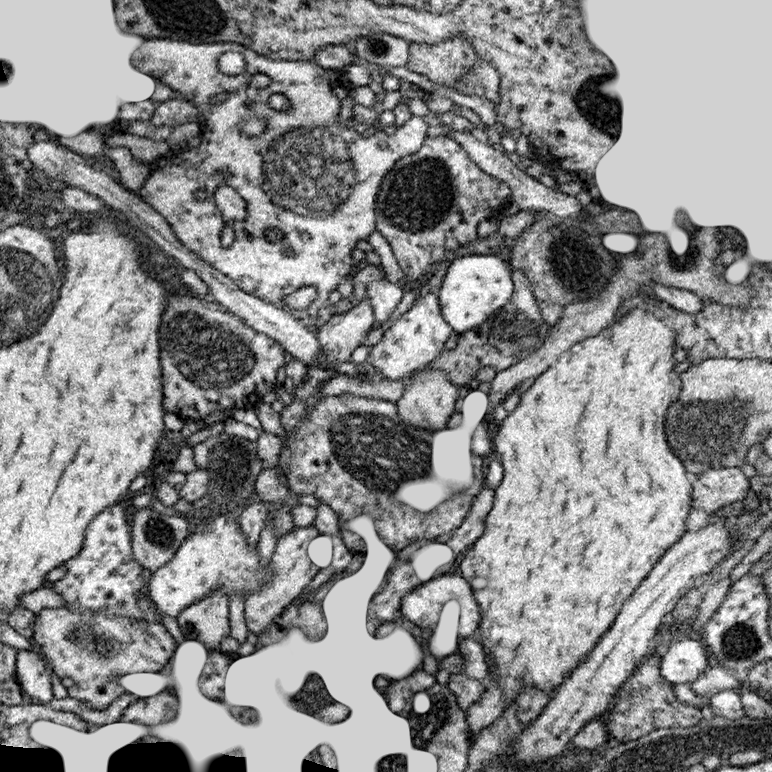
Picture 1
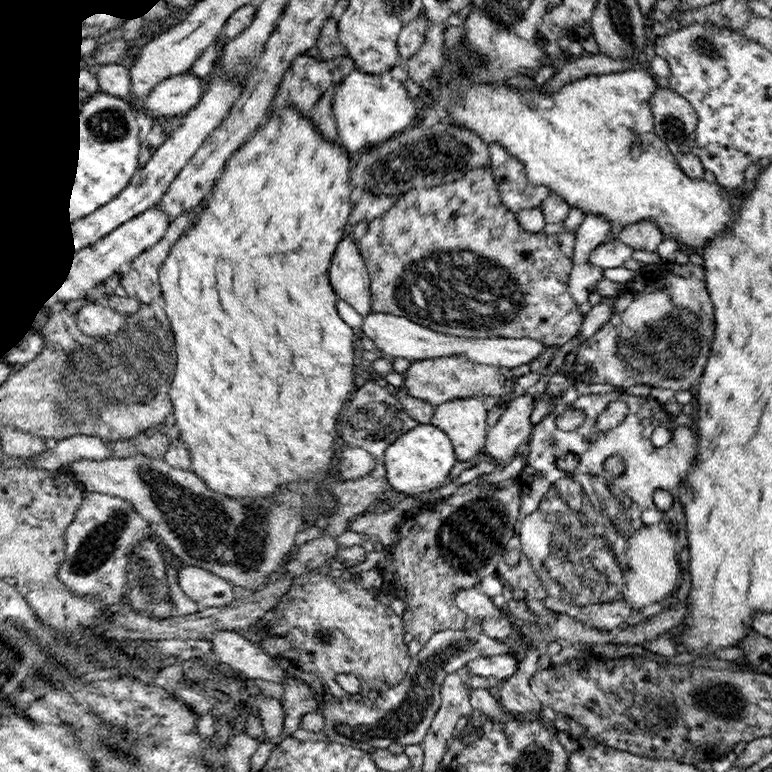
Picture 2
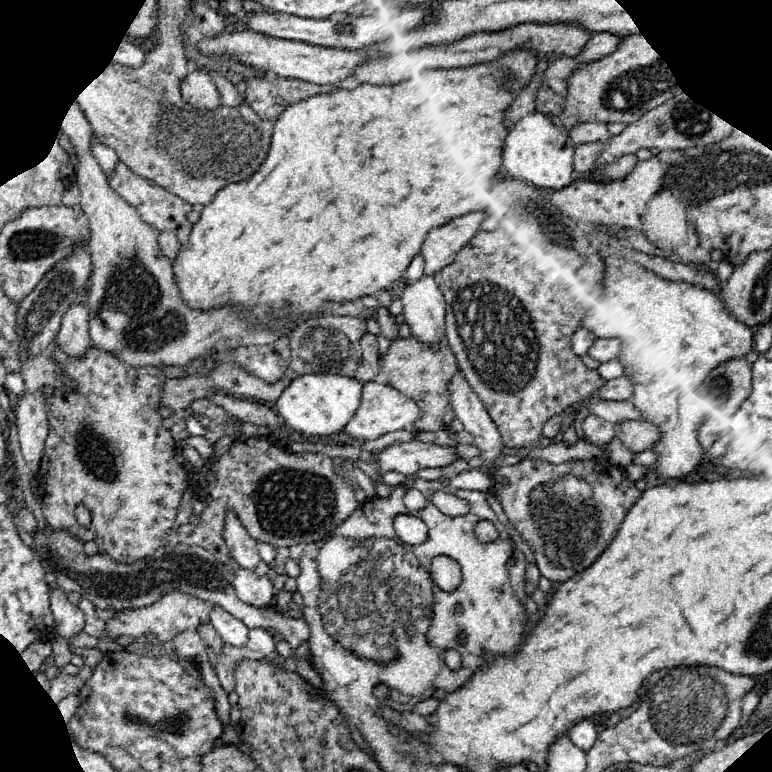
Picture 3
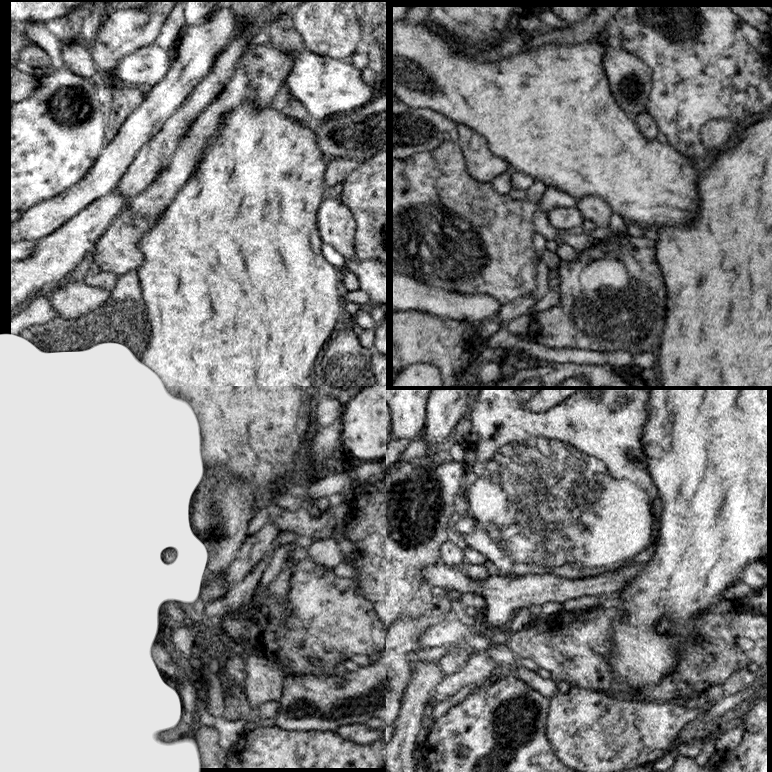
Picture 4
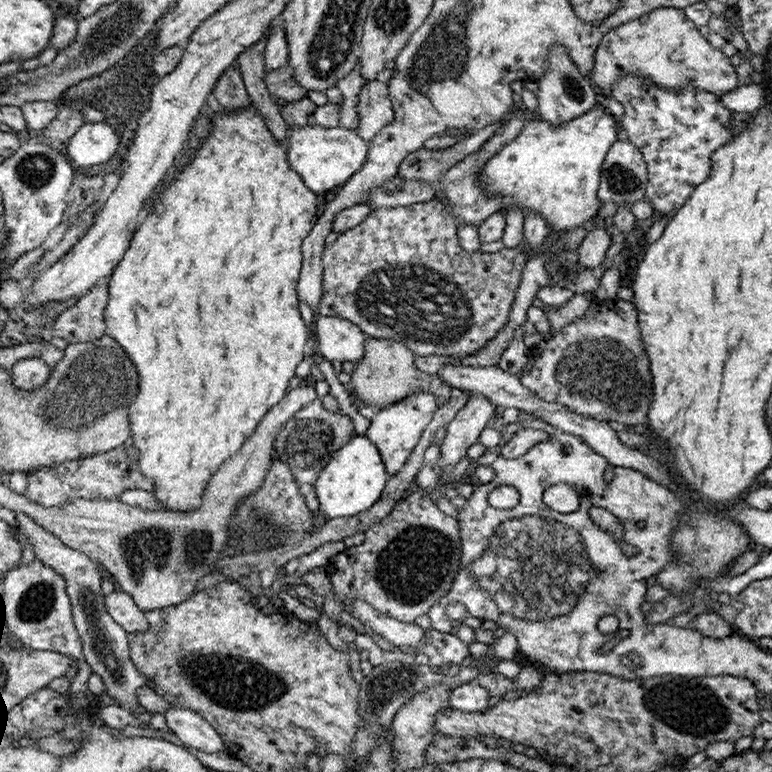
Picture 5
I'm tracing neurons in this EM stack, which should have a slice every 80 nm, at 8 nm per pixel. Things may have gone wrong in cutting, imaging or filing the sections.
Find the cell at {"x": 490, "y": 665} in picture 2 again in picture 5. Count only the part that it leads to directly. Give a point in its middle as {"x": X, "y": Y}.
{"x": 473, "y": 699}

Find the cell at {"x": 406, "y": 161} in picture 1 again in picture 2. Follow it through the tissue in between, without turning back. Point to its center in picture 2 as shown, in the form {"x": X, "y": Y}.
{"x": 463, "y": 541}

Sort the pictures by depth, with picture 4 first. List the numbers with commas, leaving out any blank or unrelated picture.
4, 2, 3, 5, 1

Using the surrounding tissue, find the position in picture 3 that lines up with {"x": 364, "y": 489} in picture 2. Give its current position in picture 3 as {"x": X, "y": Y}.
{"x": 255, "y": 382}

